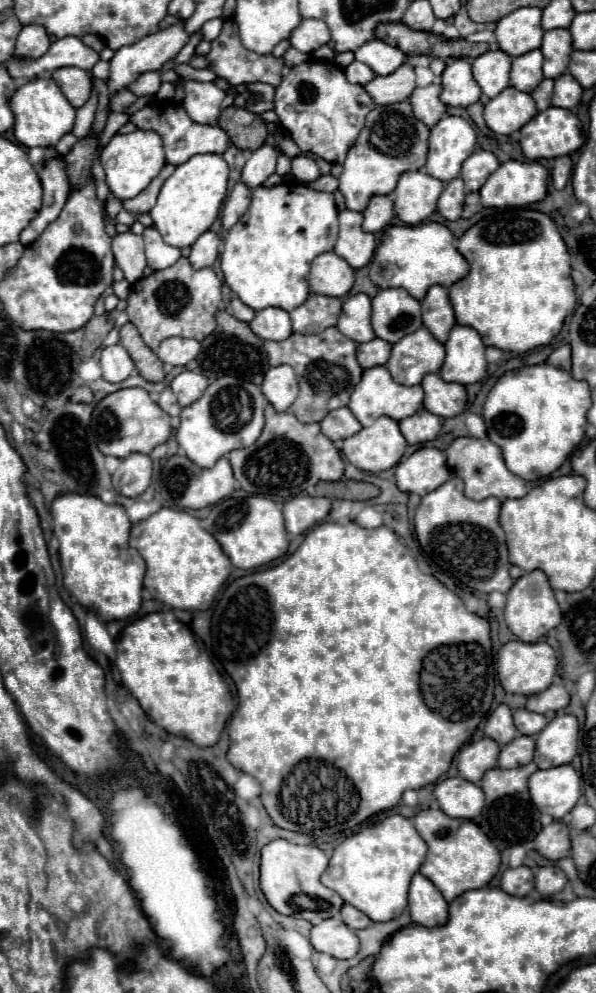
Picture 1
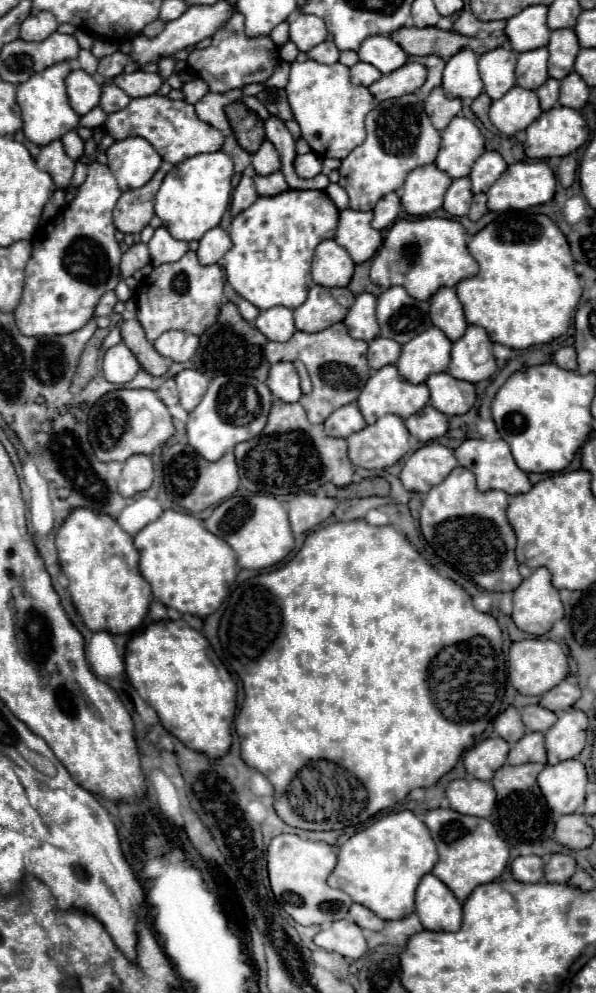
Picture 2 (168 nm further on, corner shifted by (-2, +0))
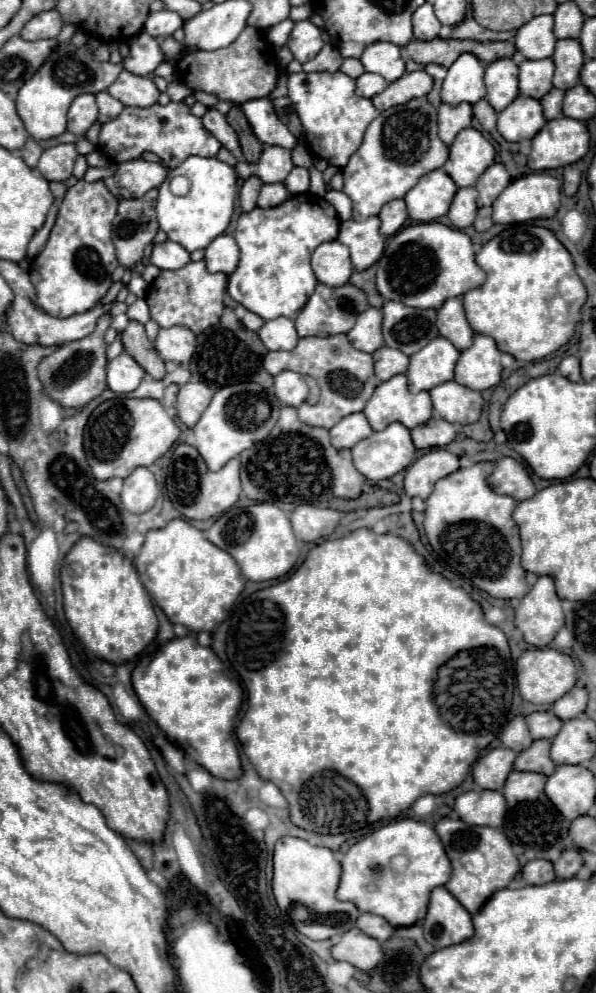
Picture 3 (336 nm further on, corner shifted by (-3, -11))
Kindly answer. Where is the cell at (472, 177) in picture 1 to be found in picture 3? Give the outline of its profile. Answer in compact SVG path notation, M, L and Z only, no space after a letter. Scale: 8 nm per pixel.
M491 164L477 180L475 188L479 192L477 206L491 206L493 200L505 190L505 186L511 182L511 176L503 164Z

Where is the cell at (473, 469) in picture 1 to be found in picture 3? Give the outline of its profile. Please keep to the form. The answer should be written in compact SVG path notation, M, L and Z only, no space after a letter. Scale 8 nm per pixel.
M499 458L493 462L493 472L487 478L489 486L497 494L507 494L513 500L529 500L535 494L535 486L527 474L527 468L523 462L515 458Z

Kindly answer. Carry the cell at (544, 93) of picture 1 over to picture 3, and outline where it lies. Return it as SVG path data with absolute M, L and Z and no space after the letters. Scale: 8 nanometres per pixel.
M553 88L549 94L545 94L545 98L541 98L541 106L543 106L543 114L547 120L559 118L561 116L561 104L563 104L563 90Z

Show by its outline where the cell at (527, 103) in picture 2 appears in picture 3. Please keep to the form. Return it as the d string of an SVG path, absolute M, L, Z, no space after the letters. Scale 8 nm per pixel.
M517 96L497 118L497 130L507 142L531 140L541 126L545 126L539 100Z

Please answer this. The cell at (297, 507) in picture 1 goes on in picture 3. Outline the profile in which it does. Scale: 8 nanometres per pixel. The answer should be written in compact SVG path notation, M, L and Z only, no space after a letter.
M299 504L291 512L291 524L297 540L313 542L323 536L329 536L339 524L341 512L331 508L319 508L313 504Z

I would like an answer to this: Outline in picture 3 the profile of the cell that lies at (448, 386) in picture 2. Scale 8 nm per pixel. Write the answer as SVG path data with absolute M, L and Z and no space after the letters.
M453 380L451 382L443 382L443 384L435 386L435 388L431 388L429 394L431 394L431 400L433 400L433 410L441 418L451 422L451 424L473 424L481 416L481 408L483 408L481 394L475 392L475 390L469 390L465 386L457 386L457 382L453 382Z

